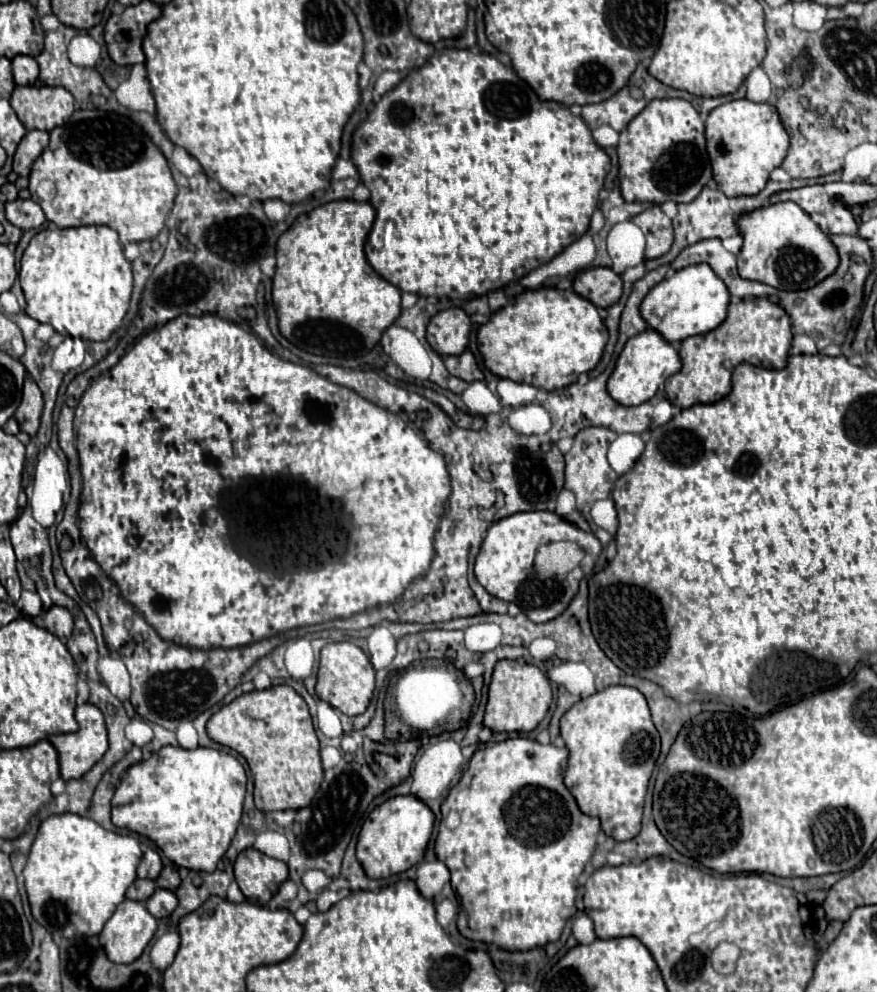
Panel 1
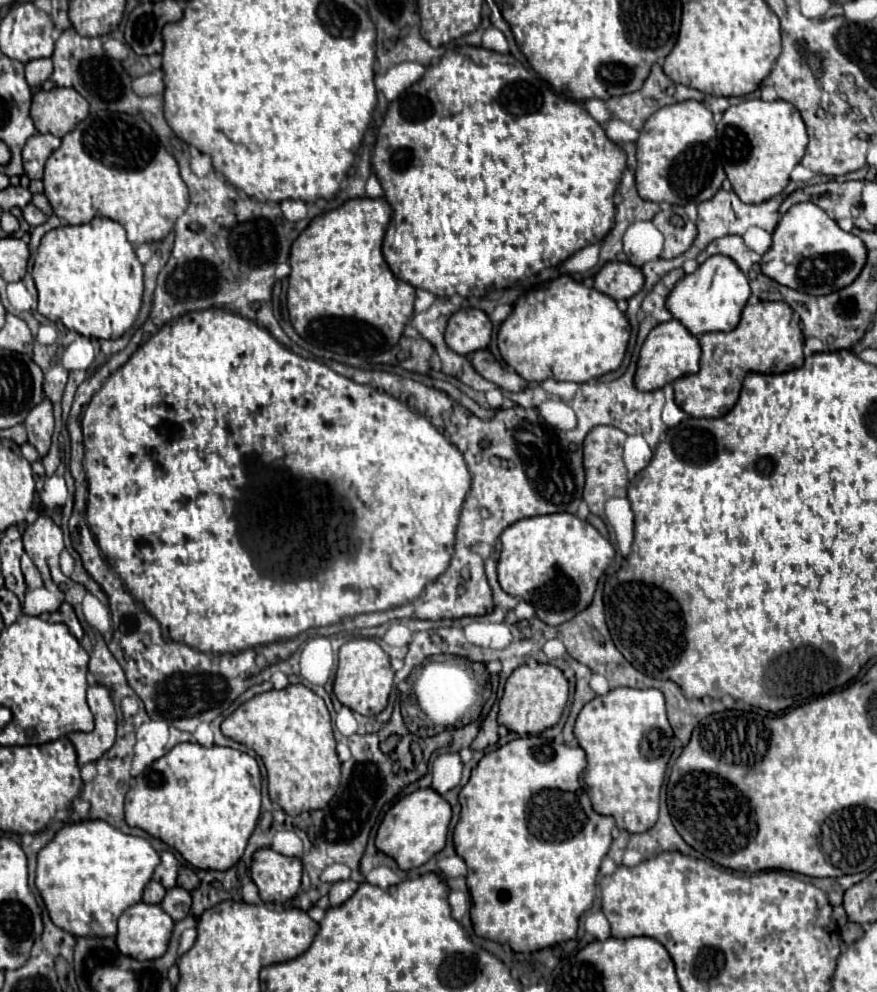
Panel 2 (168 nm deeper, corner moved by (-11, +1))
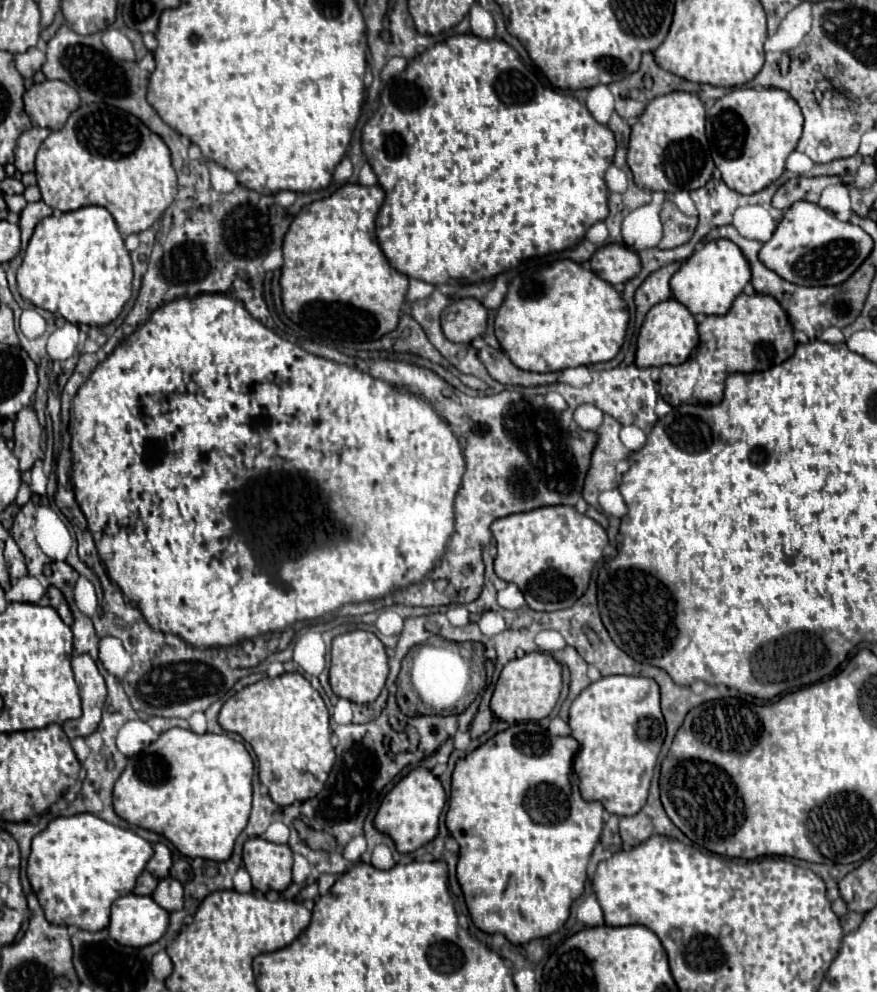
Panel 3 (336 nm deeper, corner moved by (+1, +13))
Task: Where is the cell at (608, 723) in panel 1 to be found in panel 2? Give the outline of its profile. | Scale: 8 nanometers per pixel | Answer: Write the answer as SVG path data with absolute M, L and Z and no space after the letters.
M616 688L604 696L590 700L578 714L574 736L588 756L588 766L584 772L584 782L588 786L588 796L598 814L614 816L616 826L626 832L646 832L658 820L660 788L666 776L666 766L674 750L674 734L666 718L664 694L656 688Z

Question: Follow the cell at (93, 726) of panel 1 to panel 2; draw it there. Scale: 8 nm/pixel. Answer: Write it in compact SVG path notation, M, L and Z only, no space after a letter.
M94 684L88 688L88 706L94 714L94 730L92 732L70 732L78 764L84 766L88 762L96 762L116 740L116 710L110 698L110 692L102 684Z

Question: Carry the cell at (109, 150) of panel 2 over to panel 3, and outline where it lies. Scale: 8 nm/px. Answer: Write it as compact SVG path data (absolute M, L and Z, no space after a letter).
M82 104L76 112L70 114L60 130L52 132L46 142L42 142L36 154L36 178L42 200L50 208L70 212L90 204L104 206L114 216L122 236L144 232L154 222L158 222L164 210L172 204L178 186L176 172L170 162L170 150L162 138L148 130L136 116L120 108L100 104Z

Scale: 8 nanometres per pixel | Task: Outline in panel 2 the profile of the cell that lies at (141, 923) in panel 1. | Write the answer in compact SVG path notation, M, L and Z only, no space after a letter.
M138 902L118 920L116 944L124 956L152 960L168 950L174 920L156 904Z

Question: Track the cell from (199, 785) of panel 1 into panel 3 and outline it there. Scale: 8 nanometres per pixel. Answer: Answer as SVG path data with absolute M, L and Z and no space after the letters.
M170 728L148 748L128 758L128 764L113 789L113 808L126 822L166 836L178 852L188 858L228 860L238 834L244 830L252 808L254 764L242 742L226 734L194 734L184 728Z

